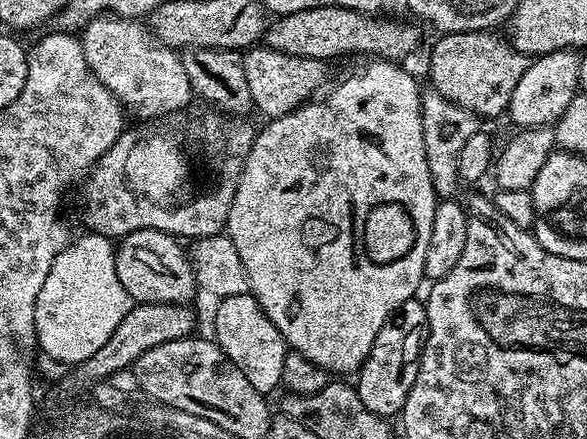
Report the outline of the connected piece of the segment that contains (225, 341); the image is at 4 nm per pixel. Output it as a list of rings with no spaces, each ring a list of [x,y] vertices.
[[[253,293],[224,297],[217,305],[218,310],[214,313],[213,340],[217,342],[224,355],[244,373],[256,391],[270,395],[274,388],[277,390],[282,384],[284,359],[288,352],[285,339],[272,323],[272,319],[268,319]]]

